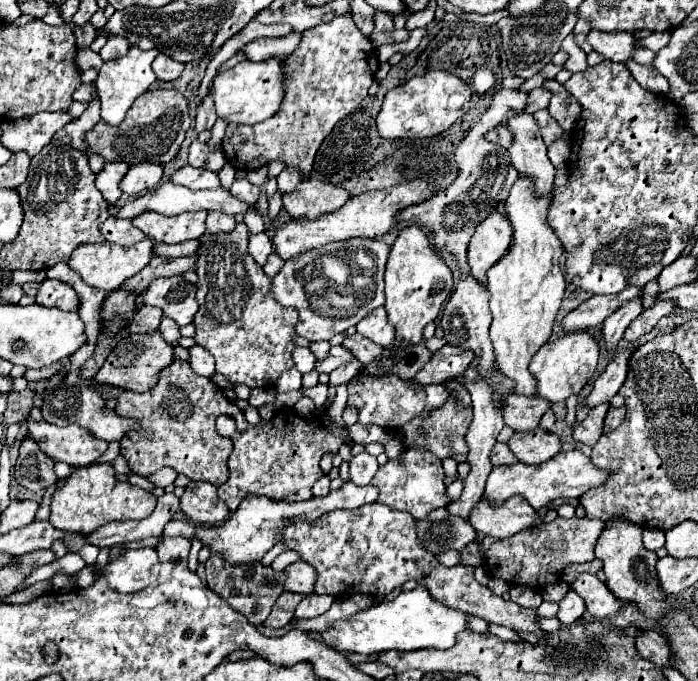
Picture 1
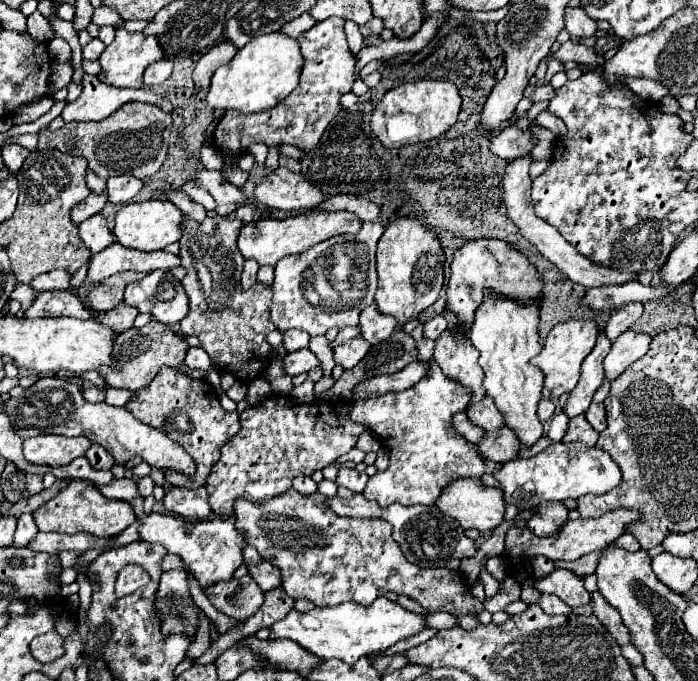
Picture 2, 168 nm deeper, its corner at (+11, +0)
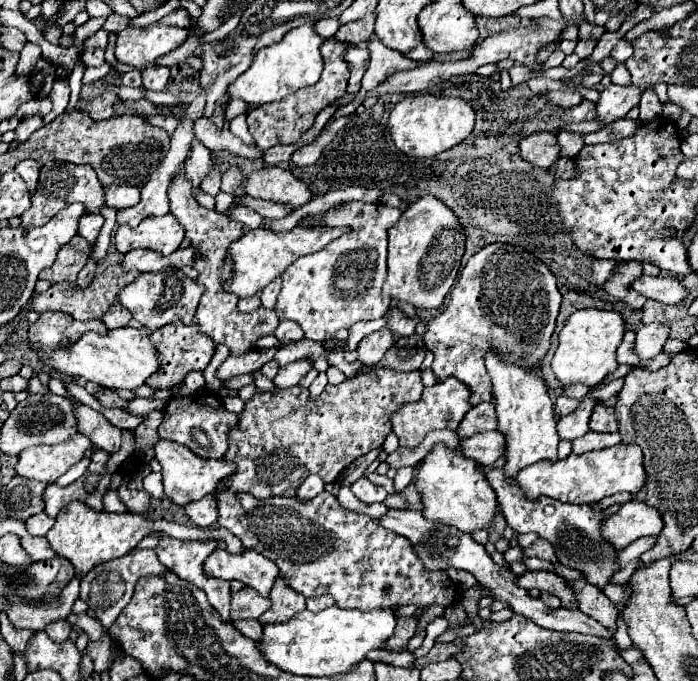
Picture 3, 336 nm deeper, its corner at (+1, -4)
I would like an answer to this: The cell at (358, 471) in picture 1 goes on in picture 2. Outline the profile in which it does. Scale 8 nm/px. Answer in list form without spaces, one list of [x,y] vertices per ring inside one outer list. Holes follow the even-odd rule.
[[[340,468],[338,470],[338,478],[336,478],[338,484],[346,486],[352,492],[362,492],[364,486],[366,486],[366,480],[368,480],[368,474],[366,472],[358,472],[356,468]]]

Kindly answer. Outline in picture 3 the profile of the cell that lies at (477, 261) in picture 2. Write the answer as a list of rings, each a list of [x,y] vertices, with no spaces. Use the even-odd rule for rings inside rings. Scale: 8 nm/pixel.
[[[502,244],[484,246],[464,266],[446,310],[428,322],[424,342],[434,354],[432,372],[436,380],[458,378],[470,388],[472,406],[490,402],[492,384],[484,366],[486,352],[502,348],[502,352],[522,356],[530,368],[540,368],[540,360],[550,350],[560,300],[554,274],[532,252]]]

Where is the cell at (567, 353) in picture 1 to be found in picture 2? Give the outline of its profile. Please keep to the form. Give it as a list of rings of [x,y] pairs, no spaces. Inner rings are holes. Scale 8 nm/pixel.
[[[594,320],[560,322],[548,332],[542,350],[536,358],[532,358],[532,364],[544,372],[544,388],[550,392],[552,398],[560,398],[564,392],[570,392],[576,386],[580,378],[580,364],[594,348],[598,332],[600,328],[596,326]]]

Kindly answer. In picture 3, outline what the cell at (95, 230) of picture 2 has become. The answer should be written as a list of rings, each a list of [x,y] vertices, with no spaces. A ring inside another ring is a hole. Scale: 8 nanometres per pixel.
[[[86,212],[86,216],[78,220],[78,234],[88,242],[94,242],[98,238],[102,224],[104,224],[104,216],[100,212],[92,212],[92,214]]]

